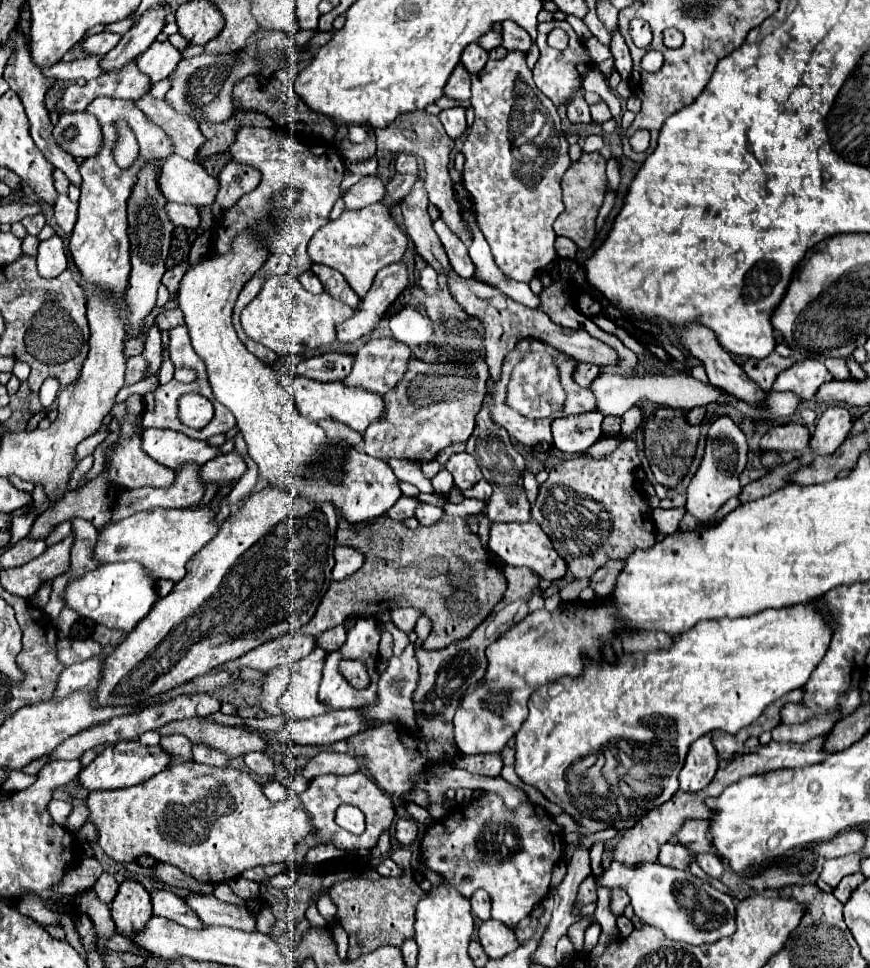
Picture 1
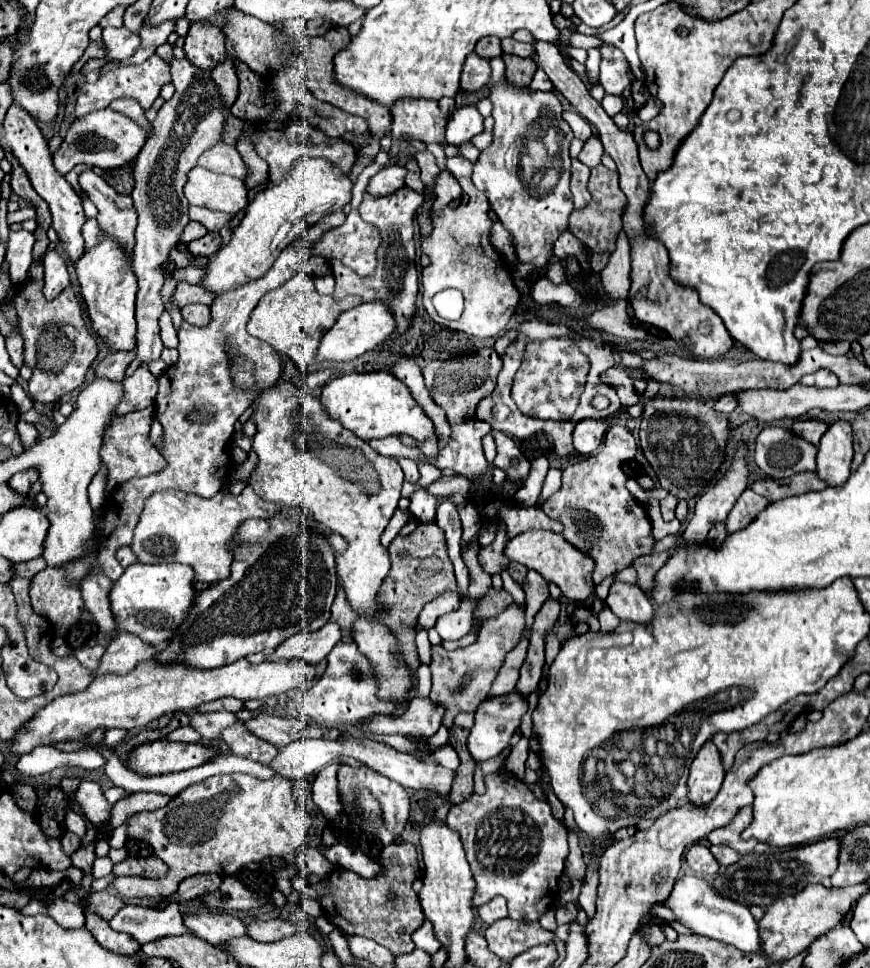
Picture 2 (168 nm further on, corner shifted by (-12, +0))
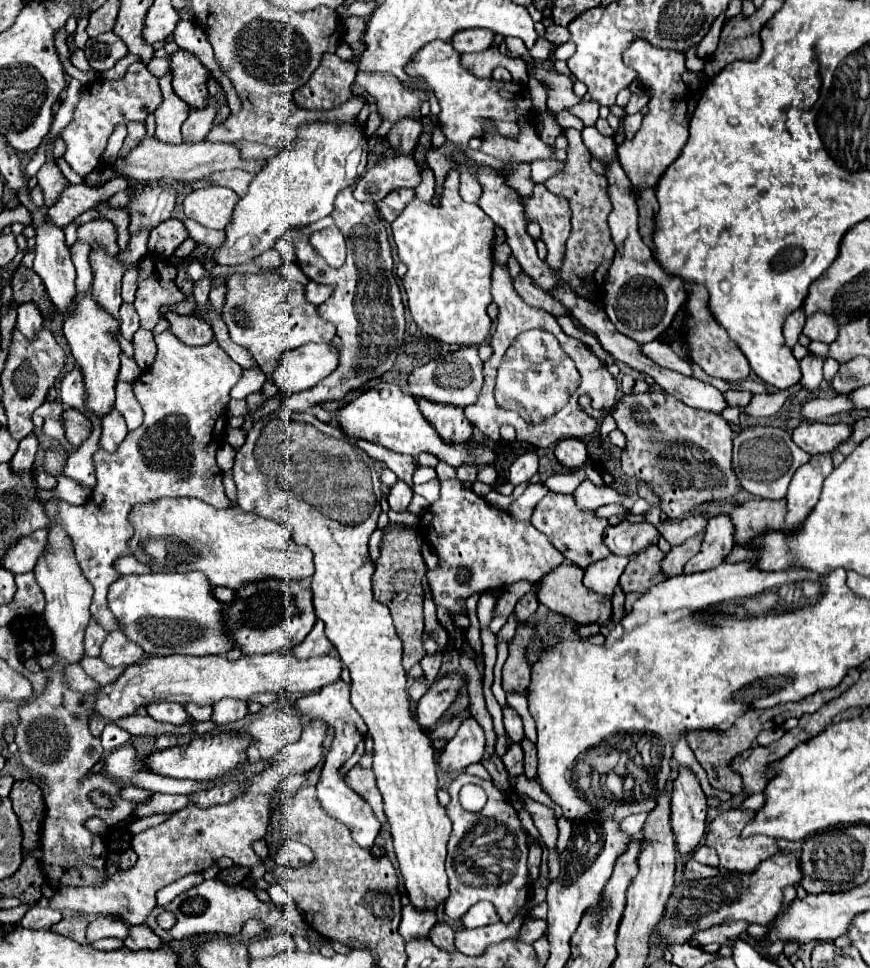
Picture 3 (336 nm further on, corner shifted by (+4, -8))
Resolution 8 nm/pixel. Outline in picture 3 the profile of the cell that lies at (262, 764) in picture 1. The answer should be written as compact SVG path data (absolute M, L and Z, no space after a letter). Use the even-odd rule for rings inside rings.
M132 715L128 719L120 719L120 723L116 723L118 727L130 731L132 735L160 735L160 733L176 733L176 735L184 735L184 733L192 733L190 723L186 725L166 725L166 723L158 723L152 717L140 717L140 715Z

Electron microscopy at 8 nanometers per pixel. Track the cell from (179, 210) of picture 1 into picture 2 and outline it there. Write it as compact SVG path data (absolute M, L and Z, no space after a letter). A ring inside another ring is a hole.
M190 205L190 219L202 223L208 231L220 231L230 221L230 215L220 213L220 211L212 211L212 209L206 209L206 207Z

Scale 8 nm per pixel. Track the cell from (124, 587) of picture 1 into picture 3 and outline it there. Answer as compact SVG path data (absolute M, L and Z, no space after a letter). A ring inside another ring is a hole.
M204 573L124 575L110 585L108 607L128 639L140 643L148 655L224 655L234 649L224 629L224 603L212 595Z

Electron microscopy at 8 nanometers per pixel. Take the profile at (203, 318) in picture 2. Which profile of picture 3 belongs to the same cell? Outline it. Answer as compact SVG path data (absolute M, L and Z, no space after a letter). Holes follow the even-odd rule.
M166 313L166 319L170 323L170 331L186 345L208 345L214 339L212 327L196 315L184 317L176 313Z

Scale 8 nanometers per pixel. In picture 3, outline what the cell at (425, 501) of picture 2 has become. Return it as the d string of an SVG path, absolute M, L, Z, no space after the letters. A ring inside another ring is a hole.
M396 481L392 487L390 487L390 495L388 495L388 503L390 503L390 509L392 511L406 511L408 503L412 501L412 489L410 485L406 485L404 481Z

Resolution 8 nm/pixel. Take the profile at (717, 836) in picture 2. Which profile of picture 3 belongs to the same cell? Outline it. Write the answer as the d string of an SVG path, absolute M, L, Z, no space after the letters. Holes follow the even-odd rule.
M730 809L730 811L720 813L708 825L706 845L714 847L718 851L720 867L724 867L726 871L740 871L740 873L748 873L752 869L756 871L756 867L764 859L770 859L772 855L778 855L782 851L780 845L776 843L776 839L768 839L766 835L750 835L748 839L744 839L740 835L740 831L744 829L744 823L748 823L748 819L752 819L752 815L754 815L754 811L748 811L748 809Z

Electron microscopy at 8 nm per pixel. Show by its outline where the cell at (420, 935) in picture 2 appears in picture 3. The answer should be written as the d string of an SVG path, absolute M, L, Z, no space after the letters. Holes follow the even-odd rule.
M406 905L402 909L402 921L400 921L400 935L406 941L412 941L416 937L426 937L428 931L436 923L434 911L416 911L416 907Z

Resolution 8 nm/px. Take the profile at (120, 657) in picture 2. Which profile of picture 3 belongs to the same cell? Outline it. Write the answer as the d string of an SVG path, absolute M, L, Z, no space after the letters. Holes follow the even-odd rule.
M112 631L108 633L104 645L102 645L102 659L110 665L110 667L128 667L132 663L136 663L140 657L144 655L142 647L138 643L132 643L124 631Z

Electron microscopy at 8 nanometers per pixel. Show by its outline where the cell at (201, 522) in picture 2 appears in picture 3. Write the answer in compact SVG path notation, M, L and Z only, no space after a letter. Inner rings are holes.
M160 499L158 503L136 505L130 513L130 521L136 529L134 537L130 539L132 555L148 565L152 571L162 573L186 573L186 571L202 571L212 587L228 587L240 589L244 583L260 581L260 579L284 579L284 581L308 581L314 575L314 561L312 551L308 547L296 545L292 539L290 527L284 523L276 523L264 519L256 513L242 511L240 507L228 509L214 509L212 505L200 499Z

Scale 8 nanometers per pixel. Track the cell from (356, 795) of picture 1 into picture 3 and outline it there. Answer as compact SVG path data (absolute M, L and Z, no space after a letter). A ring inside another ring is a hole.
M354 765L354 767L348 771L348 779L346 779L346 781L348 781L348 785L350 785L356 793L360 793L360 795L372 805L376 817L378 817L382 823L386 823L386 815L384 815L384 809L382 809L382 795L380 795L380 791L378 791L378 787L376 787L376 781L374 781L372 771L366 769L366 767Z

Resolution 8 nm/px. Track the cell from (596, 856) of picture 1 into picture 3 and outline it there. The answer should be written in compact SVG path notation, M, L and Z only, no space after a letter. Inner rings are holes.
M640 813L640 815L630 815L630 817L626 817L626 819L620 823L620 827L622 827L622 831L626 831L628 835L636 837L636 835L642 831L644 823L646 823L646 813Z

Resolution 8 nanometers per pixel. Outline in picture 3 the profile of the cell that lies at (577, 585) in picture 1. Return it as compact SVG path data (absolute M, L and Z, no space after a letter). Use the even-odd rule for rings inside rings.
M650 545L644 551L640 551L636 557L632 557L620 577L620 585L624 593L630 591L646 593L652 585L666 581L668 575L660 567L662 559L664 553L658 549L658 545Z

